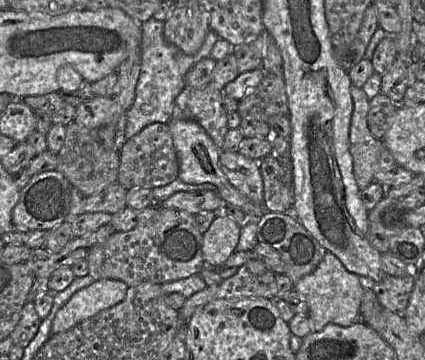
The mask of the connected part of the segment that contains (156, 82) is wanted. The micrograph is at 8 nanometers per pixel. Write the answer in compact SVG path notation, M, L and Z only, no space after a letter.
M153 17L141 23L141 67L135 89L135 100L126 113L126 140L150 124L168 124L170 122L175 99L186 86L185 75L200 60L210 56L214 43L219 39L219 36L210 30L200 49L193 55L187 55L177 46L166 42L163 36L163 28L164 22Z

